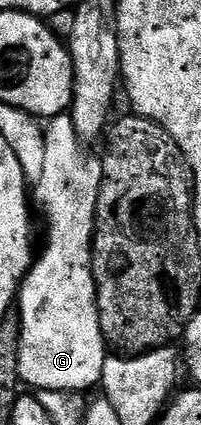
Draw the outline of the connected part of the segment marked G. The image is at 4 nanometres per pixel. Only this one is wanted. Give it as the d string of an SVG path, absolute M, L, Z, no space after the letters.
M67 113L65 115L55 115L53 119L49 120L44 127L44 174L40 176L37 181L33 184L32 187L32 199L35 204L38 203L42 206L42 211L46 214L46 248L43 251L40 251L40 254L33 260L32 266L29 271L26 273L26 278L22 281L22 286L16 296L16 314L20 320L20 330L18 333L18 378L23 384L26 383L27 388L37 389L38 391L81 391L83 393L89 392L89 387L97 388L102 382L102 370L104 369L104 361L108 357L108 344L106 338L102 336L102 330L100 329L100 317L98 316L98 294L96 293L96 285L94 284L94 271L90 267L90 253L92 250L92 244L94 241L94 217L98 214L98 194L102 188L102 159L96 157L93 159L92 156L86 152L87 144L82 138L76 133L76 125L74 124L73 114Z

